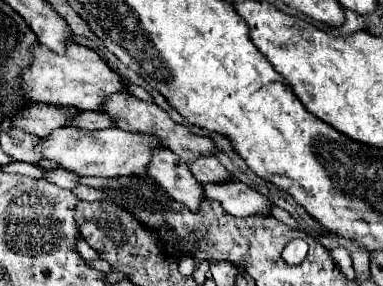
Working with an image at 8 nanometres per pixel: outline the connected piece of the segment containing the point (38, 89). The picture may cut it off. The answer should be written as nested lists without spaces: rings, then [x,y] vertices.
[[[68,43],[64,55],[48,51],[48,47],[44,45],[36,45],[34,63],[22,71],[22,79],[22,95],[30,101],[74,107],[82,111],[100,111],[100,103],[104,103],[108,95],[114,95],[116,91],[126,91],[124,79],[116,71],[112,71],[94,49],[78,43]]]

